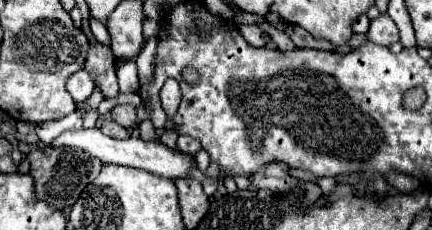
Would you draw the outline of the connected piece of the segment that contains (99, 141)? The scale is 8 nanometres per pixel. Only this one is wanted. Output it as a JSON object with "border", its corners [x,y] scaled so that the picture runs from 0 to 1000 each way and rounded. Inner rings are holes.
{"border":[[[188,557],[178,574],[146,574],[137,583],[118,626],[118,643],[169,643],[169,652],[192,652],[215,687],[229,687],[238,713],[280,713],[280,722],[308,722],[308,730],[326,730],[340,739],[350,757],[363,765],[382,765],[391,783],[400,774],[428,774],[438,765],[438,730],[442,730],[442,678],[438,670],[419,670],[405,661],[377,626],[359,626],[359,617],[331,617],[326,600],[289,600],[289,609],[266,609],[243,591],[229,557]]]}

